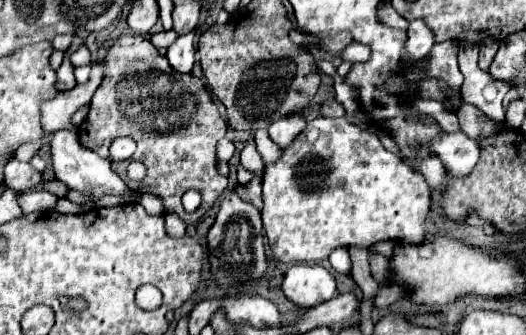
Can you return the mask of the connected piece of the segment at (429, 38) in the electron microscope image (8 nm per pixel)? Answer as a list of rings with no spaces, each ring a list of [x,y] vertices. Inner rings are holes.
[[[424,19],[410,21],[408,43],[406,43],[406,55],[410,55],[410,59],[422,59],[422,57],[426,57],[432,51],[434,43],[436,43],[434,31],[426,25]]]

